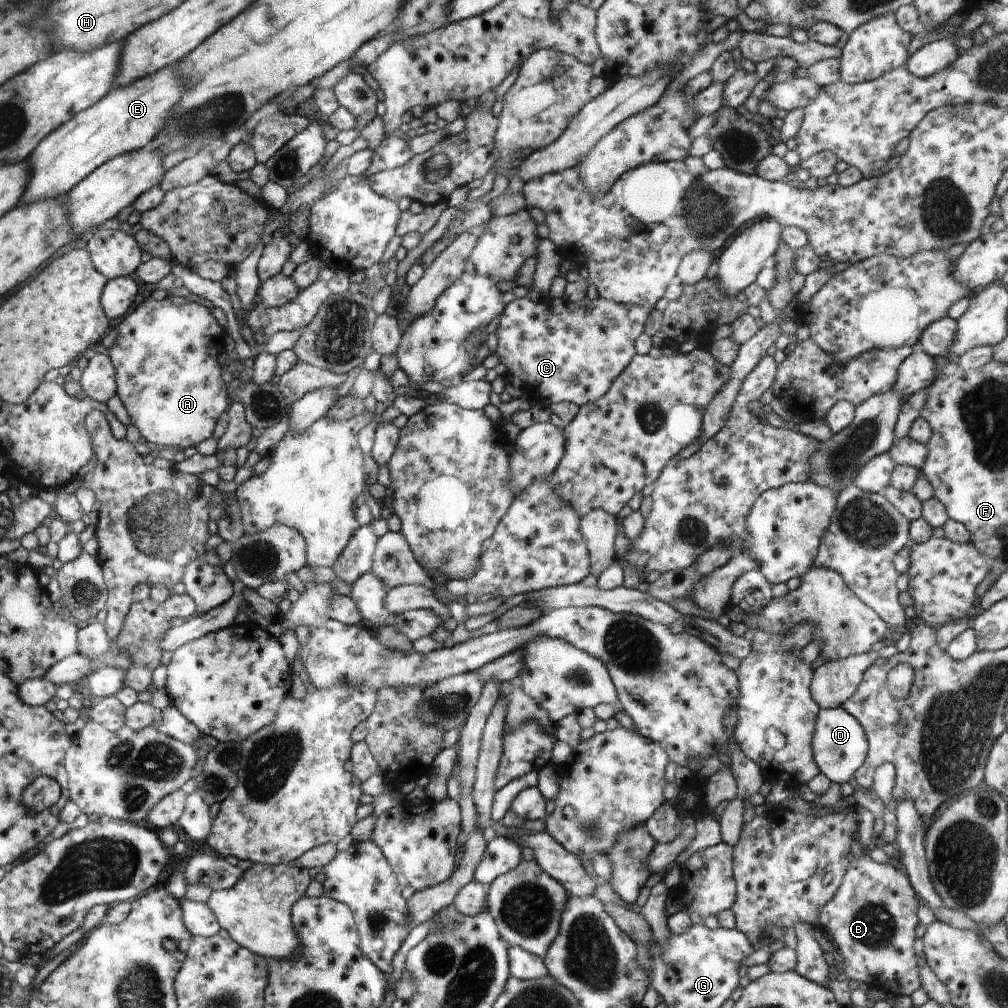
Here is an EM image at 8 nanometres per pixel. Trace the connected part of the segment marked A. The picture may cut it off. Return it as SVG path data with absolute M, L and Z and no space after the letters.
M148 298L140 301L128 316L115 324L116 340L108 349L108 356L115 366L117 395L126 408L131 424L140 431L142 440L159 449L186 450L200 448L204 440L216 436L220 416L228 416L232 398L228 383L224 382L224 365L220 356L228 348L227 334L216 320L216 312L204 304L176 304L166 299Z

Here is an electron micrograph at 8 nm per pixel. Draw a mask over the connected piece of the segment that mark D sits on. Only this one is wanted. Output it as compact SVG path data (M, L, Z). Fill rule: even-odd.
M842 707L820 709L816 717L812 748L814 760L822 774L839 785L854 781L854 773L866 758L869 744L862 725Z

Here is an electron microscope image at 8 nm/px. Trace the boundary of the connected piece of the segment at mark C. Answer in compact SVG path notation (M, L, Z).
M600 296L592 300L584 297L580 302L564 298L560 304L556 300L552 302L550 297L536 302L528 297L516 297L500 315L495 332L500 363L506 366L510 380L516 376L526 385L534 386L545 404L569 402L581 407L589 402L595 403L608 392L614 379L634 358L636 339L644 332L651 310L644 305L617 303Z

